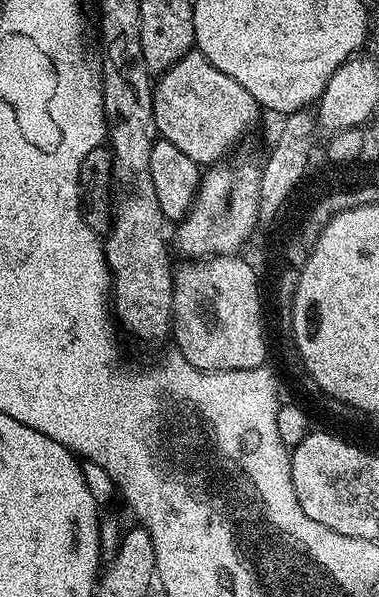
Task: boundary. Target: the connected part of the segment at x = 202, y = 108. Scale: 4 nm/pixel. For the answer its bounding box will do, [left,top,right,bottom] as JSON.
[154,50,260,166]

